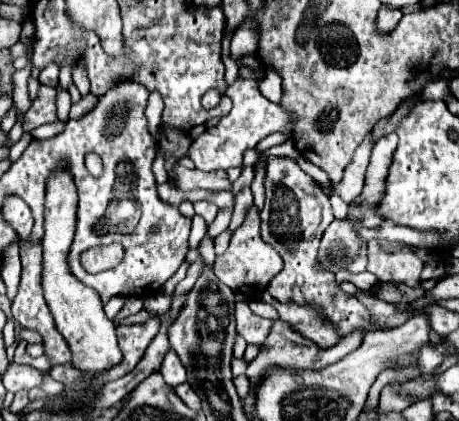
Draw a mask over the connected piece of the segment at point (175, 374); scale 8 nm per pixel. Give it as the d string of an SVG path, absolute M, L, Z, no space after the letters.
M168 351L164 361L162 361L162 369L160 369L164 381L170 385L170 387L176 387L180 383L186 381L186 369L182 367L178 355L174 351Z

